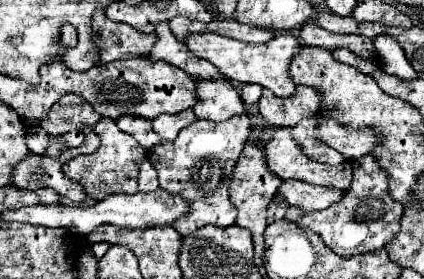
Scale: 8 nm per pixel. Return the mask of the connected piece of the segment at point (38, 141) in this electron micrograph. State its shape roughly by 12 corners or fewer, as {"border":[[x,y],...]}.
{"border":[[30,128],[26,144],[30,152],[42,154],[48,146],[42,128]]}

